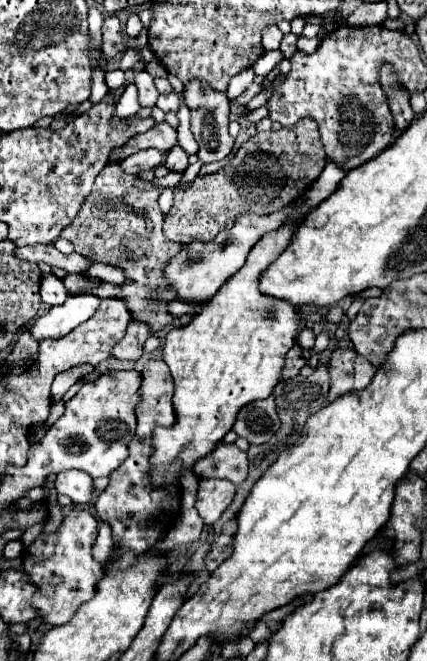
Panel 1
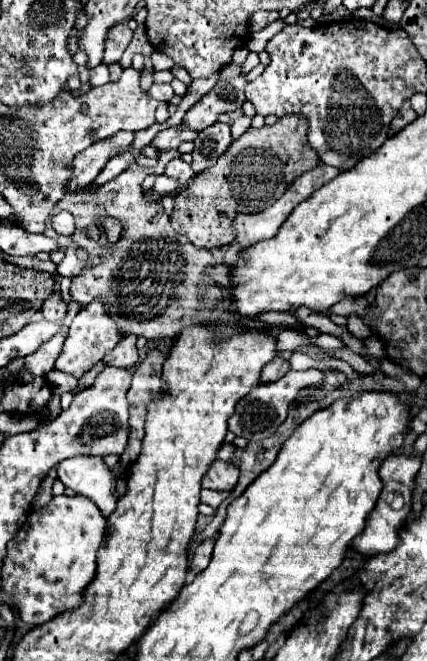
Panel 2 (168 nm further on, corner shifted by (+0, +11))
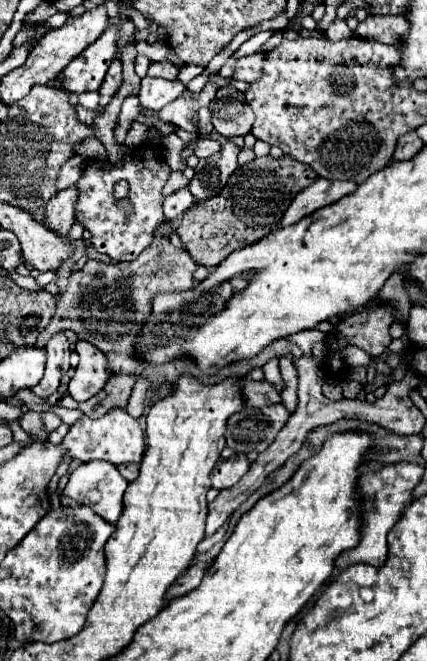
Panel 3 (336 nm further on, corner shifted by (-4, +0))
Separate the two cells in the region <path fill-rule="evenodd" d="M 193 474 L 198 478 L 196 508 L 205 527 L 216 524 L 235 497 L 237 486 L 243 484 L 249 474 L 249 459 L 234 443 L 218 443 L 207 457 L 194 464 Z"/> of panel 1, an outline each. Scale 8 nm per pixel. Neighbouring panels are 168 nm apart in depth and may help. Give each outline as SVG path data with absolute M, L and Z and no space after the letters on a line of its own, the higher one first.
M218 443L207 457L194 464L196 478L219 478L235 486L243 484L249 474L249 459L234 443Z
M199 478L196 508L205 527L216 524L235 497L237 486L226 479Z

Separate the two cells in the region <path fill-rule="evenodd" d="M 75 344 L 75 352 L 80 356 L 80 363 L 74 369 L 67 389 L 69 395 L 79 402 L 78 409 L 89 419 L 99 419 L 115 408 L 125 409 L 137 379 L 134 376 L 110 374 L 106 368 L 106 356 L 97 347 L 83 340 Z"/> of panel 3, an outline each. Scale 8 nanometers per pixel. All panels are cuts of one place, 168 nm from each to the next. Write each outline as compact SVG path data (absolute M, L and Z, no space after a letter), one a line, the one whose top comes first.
M83 340L75 344L75 352L80 356L80 363L74 369L67 389L75 401L83 402L97 395L111 374L106 368L106 356L97 347Z
M111 374L103 389L91 399L79 402L78 409L89 419L99 419L115 408L125 409L136 381L134 376Z

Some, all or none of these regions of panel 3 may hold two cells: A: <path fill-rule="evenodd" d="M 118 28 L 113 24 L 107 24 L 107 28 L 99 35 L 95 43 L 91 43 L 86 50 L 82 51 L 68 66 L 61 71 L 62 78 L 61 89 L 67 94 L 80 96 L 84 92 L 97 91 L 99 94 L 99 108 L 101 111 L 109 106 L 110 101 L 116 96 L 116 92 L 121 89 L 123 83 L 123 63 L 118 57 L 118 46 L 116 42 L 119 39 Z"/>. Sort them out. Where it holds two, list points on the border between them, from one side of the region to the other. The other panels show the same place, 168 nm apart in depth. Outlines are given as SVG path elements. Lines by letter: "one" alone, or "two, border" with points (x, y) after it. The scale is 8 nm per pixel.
A: two, border (116, 58), (107, 68), (97, 91)

